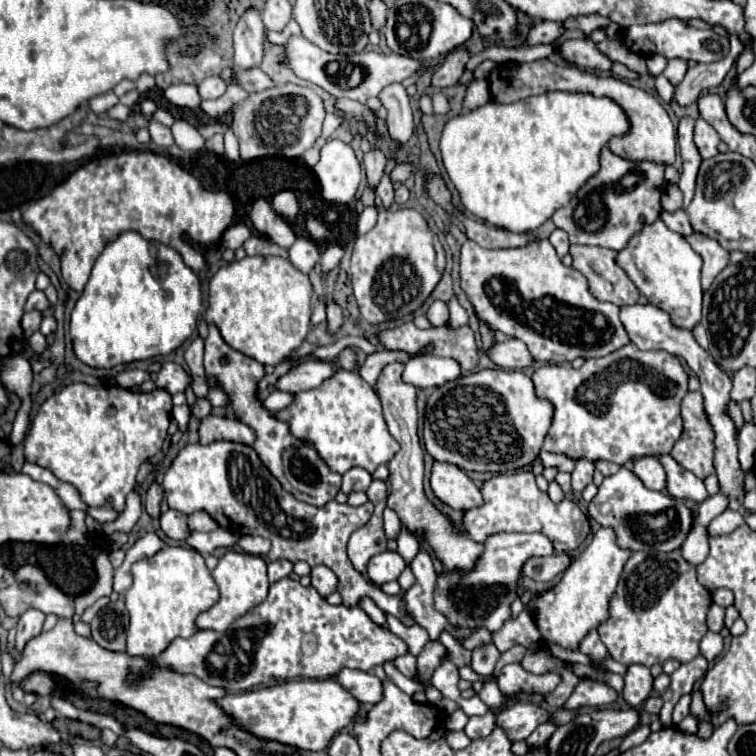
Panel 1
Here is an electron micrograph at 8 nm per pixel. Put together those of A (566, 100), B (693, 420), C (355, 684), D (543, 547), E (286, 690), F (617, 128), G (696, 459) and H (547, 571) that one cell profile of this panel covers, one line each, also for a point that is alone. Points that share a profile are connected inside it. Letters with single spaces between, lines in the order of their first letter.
A F
B G
C
D
E
H

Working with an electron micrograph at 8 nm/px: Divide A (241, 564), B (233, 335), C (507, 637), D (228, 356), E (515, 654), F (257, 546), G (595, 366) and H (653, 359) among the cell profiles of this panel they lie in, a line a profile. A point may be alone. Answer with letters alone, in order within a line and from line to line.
A
B
C
D
E
F
G H

